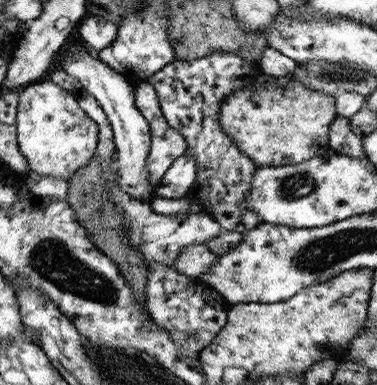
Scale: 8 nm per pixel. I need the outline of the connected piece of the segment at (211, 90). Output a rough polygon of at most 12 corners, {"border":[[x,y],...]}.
{"border":[[218,52],[154,76],[166,123],[198,174],[186,198],[225,232],[263,222],[243,205],[258,166],[218,123],[224,98],[264,75]]}

